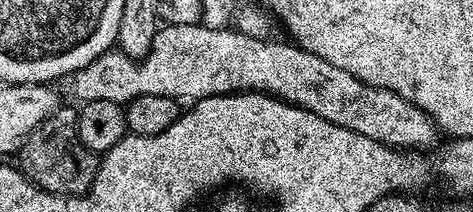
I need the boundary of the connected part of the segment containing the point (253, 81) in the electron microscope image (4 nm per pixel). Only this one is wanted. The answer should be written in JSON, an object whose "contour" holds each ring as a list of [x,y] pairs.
{"contour":[[[202,22],[195,25],[167,24],[158,29],[147,56],[140,60],[131,59],[120,50],[101,54],[93,62],[89,62],[89,66],[73,73],[69,80],[71,92],[79,102],[104,100],[126,106],[139,96],[184,96],[187,102],[194,102],[203,100],[206,96],[226,96],[228,92],[250,90],[278,96],[280,100],[317,114],[317,118],[325,118],[325,122],[333,122],[333,126],[345,126],[345,130],[365,134],[365,138],[373,138],[400,150],[430,149],[430,144],[441,136],[440,129],[431,116],[413,106],[413,102],[384,88],[362,84],[360,80],[353,78],[353,74],[345,74],[341,66],[333,66],[325,62],[325,58],[317,58],[317,54],[305,51],[294,42],[281,44],[274,40],[258,40],[230,27],[206,28]]]}

